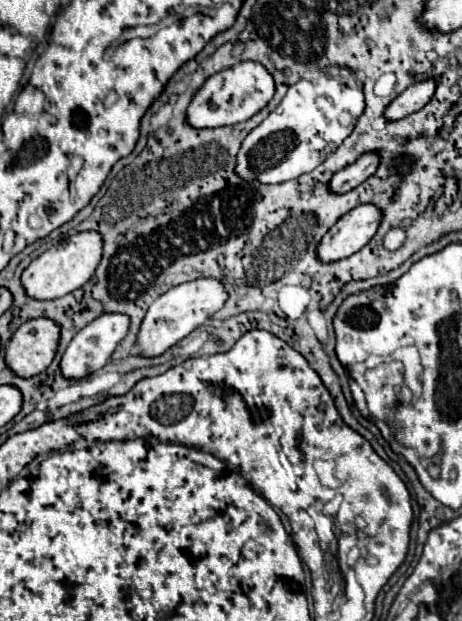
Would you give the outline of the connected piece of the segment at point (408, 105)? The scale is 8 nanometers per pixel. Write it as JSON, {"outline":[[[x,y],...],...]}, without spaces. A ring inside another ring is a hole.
{"outline":[[[425,80],[425,82],[419,82],[419,84],[409,86],[405,92],[401,92],[401,94],[385,108],[383,118],[385,118],[387,122],[391,122],[391,120],[401,120],[403,116],[409,116],[409,114],[421,110],[421,108],[431,100],[433,90],[435,90],[435,82],[433,82],[433,80]]]}

